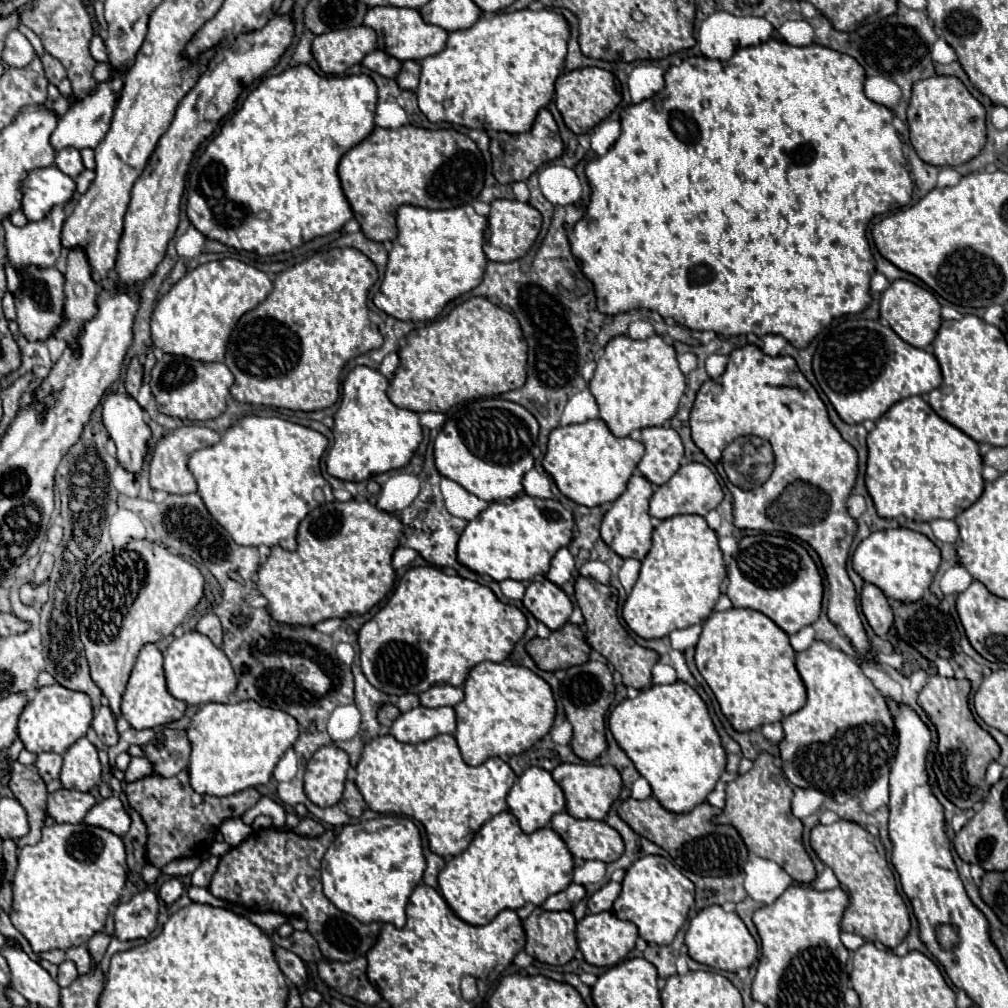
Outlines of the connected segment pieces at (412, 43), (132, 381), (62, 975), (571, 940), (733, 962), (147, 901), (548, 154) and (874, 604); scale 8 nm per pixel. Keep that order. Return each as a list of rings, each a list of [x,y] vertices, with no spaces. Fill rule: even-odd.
[[[372,7],[364,17],[364,25],[378,31],[378,49],[396,57],[398,61],[422,61],[430,55],[438,55],[446,47],[448,33],[442,27],[428,25],[422,21],[416,9],[398,9],[398,7]]]
[[[132,359],[126,371],[126,391],[132,397],[136,397],[140,385],[142,385],[142,363],[138,359]]]
[[[64,961],[60,963],[60,971],[58,971],[58,985],[60,987],[68,987],[72,981],[76,981],[78,973],[76,973],[76,965],[72,961]]]
[[[540,907],[522,921],[526,933],[524,951],[550,965],[566,965],[574,959],[576,945],[576,921],[570,911],[544,911]]]
[[[710,905],[710,907],[702,909],[700,913],[696,913],[690,919],[684,941],[688,947],[688,955],[694,961],[704,963],[712,969],[720,969],[720,971],[738,971],[742,967],[750,967],[758,957],[756,941],[748,933],[742,919],[734,911],[730,911],[730,913],[724,911],[720,905]]]
[[[146,889],[132,895],[130,901],[118,903],[114,911],[116,937],[120,941],[130,939],[146,939],[154,927],[158,917],[158,897]]]
[[[540,109],[538,117],[530,131],[526,133],[492,133],[490,139],[490,153],[492,153],[492,173],[498,183],[516,183],[526,181],[540,165],[554,161],[562,155],[562,139],[548,109]]]
[[[864,583],[862,593],[860,593],[860,607],[862,607],[862,613],[868,621],[868,625],[874,629],[874,633],[878,637],[884,639],[894,621],[886,595],[876,585]]]

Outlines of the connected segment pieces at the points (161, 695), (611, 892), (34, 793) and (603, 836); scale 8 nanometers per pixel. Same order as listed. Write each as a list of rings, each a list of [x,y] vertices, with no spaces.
[[[148,643],[142,647],[142,651],[138,653],[136,665],[130,673],[126,691],[122,695],[122,717],[134,727],[134,729],[154,729],[154,727],[162,727],[166,723],[178,721],[184,715],[186,705],[178,699],[174,699],[168,689],[166,689],[166,681],[164,681],[164,669],[162,669],[162,653],[158,651],[156,645]]]
[[[606,883],[600,887],[590,899],[588,899],[588,911],[590,913],[602,913],[602,911],[612,911],[614,899],[620,895],[620,883]]]
[[[14,763],[12,771],[10,771],[8,787],[12,789],[14,797],[26,809],[28,823],[30,823],[28,835],[16,839],[16,845],[18,847],[36,845],[40,841],[40,831],[42,831],[44,819],[46,819],[46,795],[48,795],[46,785],[38,777],[38,773],[36,773],[36,769],[32,765]]]
[[[556,813],[550,827],[562,837],[568,851],[578,859],[598,859],[610,863],[624,853],[622,837],[604,821],[580,821],[568,813]]]

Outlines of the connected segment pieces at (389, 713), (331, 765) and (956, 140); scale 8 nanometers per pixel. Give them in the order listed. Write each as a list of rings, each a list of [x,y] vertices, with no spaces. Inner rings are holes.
[[[386,703],[386,705],[382,705],[382,707],[380,707],[380,711],[378,711],[378,723],[380,723],[380,725],[390,727],[398,715],[400,715],[400,711],[398,711],[394,705]]]
[[[320,747],[308,761],[304,773],[304,793],[318,807],[336,805],[342,797],[348,755],[338,747]]]
[[[928,77],[914,83],[906,109],[910,143],[918,157],[936,167],[958,167],[980,153],[986,143],[986,111],[958,77]]]

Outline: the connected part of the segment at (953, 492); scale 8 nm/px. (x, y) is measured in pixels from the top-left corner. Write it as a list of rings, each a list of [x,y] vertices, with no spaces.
[[[908,397],[908,399],[902,399],[898,403],[894,403],[878,421],[876,421],[876,427],[874,431],[868,433],[868,461],[866,461],[866,477],[864,477],[864,483],[866,483],[866,489],[874,501],[874,507],[878,511],[880,517],[884,519],[896,519],[896,517],[906,517],[906,519],[916,519],[916,521],[932,521],[932,519],[954,519],[956,515],[960,515],[964,509],[968,509],[974,501],[978,501],[978,497],[982,495],[982,489],[984,489],[984,479],[982,479],[982,457],[978,453],[978,443],[974,439],[970,439],[966,433],[962,433],[960,429],[956,429],[954,425],[946,423],[944,419],[940,419],[932,407],[922,399],[922,397]]]

